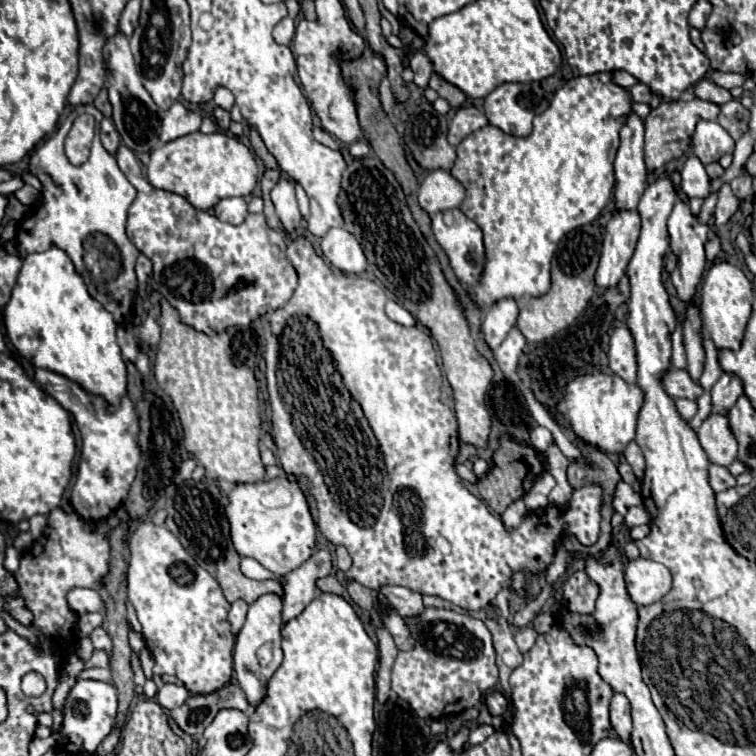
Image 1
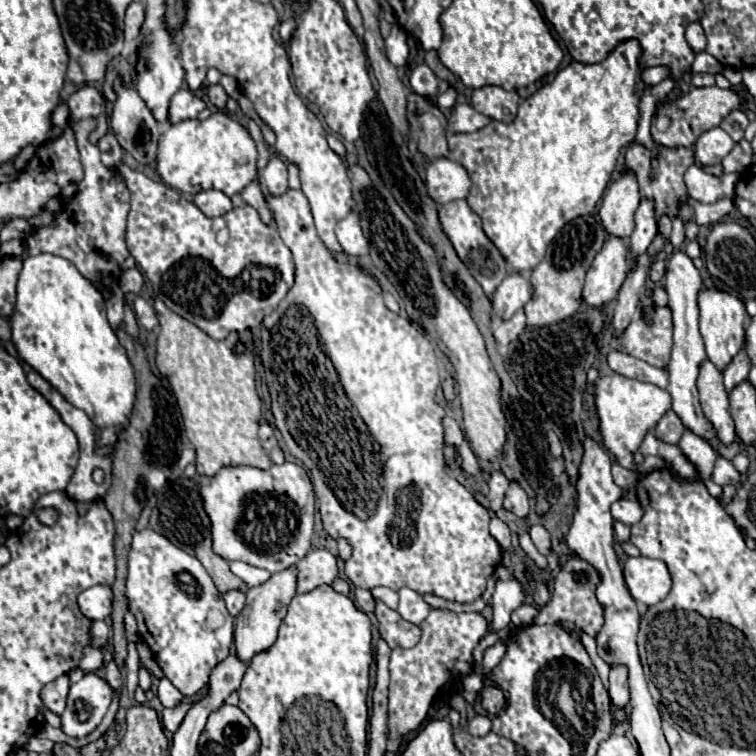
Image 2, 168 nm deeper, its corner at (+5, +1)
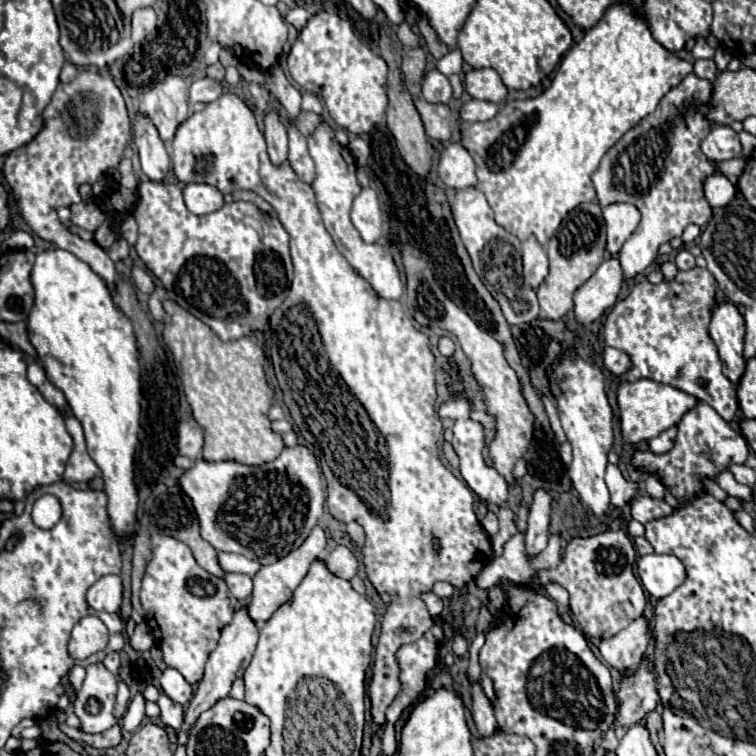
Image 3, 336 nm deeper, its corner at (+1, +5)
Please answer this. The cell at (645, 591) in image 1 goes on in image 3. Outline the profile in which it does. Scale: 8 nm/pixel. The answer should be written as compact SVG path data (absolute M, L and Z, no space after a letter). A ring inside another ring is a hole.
M652 553L638 559L638 577L652 597L662 599L684 583L686 569L674 555Z

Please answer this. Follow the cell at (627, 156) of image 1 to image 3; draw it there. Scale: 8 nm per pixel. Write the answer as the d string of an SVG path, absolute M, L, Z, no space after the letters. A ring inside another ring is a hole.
M614 203L602 209L604 221L606 221L606 233L608 233L608 243L606 251L610 255L618 255L622 249L624 241L634 233L634 229L640 223L640 213L634 205L628 203Z

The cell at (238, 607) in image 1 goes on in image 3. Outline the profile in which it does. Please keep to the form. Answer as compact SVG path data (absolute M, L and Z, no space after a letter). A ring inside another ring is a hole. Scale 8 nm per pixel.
M226 573L224 575L232 595L238 599L238 601L246 601L246 597L252 593L252 579L244 573Z

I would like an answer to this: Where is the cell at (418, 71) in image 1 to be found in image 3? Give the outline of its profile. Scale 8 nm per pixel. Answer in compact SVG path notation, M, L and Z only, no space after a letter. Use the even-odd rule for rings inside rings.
M436 69L424 75L422 93L430 103L448 103L452 99L452 87L448 83L448 77L444 77Z

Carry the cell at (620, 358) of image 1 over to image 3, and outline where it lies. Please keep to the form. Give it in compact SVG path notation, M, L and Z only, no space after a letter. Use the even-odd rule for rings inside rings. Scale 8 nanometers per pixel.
M690 73L678 87L662 97L654 113L644 117L608 149L600 167L592 173L592 185L600 207L630 203L642 213L638 229L618 253L626 279L644 273L658 257L658 247L680 237L686 225L694 223L702 227L712 217L712 207L704 197L704 177L714 173L714 165L700 151L700 143L710 129L708 121L704 121L704 109L712 105L710 99L712 81Z

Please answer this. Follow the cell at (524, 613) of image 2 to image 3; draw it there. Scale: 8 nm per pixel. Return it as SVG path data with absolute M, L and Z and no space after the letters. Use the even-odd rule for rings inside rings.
M640 617L618 635L602 639L598 651L610 667L618 669L620 673L632 673L640 657L646 653L648 643L650 643L650 625L646 617Z

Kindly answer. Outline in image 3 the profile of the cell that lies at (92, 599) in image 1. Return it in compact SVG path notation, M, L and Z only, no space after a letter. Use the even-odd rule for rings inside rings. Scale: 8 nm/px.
M120 575L100 577L86 593L86 601L96 611L118 613L122 603L122 581Z

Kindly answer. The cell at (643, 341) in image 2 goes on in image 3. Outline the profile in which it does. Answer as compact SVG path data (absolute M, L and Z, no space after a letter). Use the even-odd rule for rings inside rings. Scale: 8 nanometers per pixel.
M708 269L678 271L672 281L660 283L640 281L628 297L620 299L608 313L604 323L604 341L608 347L626 351L632 369L620 375L624 381L652 379L658 383L670 383L704 403L708 403L724 421L732 421L738 411L738 397L734 385L724 377L722 363L712 337L708 335L708 321L712 317L712 305L716 305L716 279ZM676 365L682 365L676 373Z

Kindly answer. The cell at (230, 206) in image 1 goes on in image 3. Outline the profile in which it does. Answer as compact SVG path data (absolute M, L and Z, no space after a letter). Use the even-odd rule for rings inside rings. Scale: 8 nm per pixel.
M188 183L188 185L184 185L182 195L184 195L186 207L194 215L208 215L208 213L218 211L224 205L222 193L216 187L204 185L204 183Z

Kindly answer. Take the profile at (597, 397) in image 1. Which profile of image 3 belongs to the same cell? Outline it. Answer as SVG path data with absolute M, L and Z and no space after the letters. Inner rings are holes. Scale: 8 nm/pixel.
M640 379L634 383L622 381L618 387L618 407L620 407L620 423L622 423L622 435L626 443L640 443L652 437L658 437L662 431L674 427L680 423L684 413L694 409L698 405L698 399L672 387L662 385L650 379Z

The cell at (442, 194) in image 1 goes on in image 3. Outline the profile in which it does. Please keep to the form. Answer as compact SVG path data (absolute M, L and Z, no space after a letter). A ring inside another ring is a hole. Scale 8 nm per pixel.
M450 143L438 163L438 175L450 189L466 189L478 183L476 167L470 153L464 149L462 143Z

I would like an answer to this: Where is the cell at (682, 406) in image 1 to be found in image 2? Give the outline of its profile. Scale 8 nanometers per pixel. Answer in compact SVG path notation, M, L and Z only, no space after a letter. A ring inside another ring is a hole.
M668 409L668 413L664 413L664 417L658 421L654 431L662 441L678 443L684 433L684 423L680 421L680 417L676 417L676 413L672 409Z

